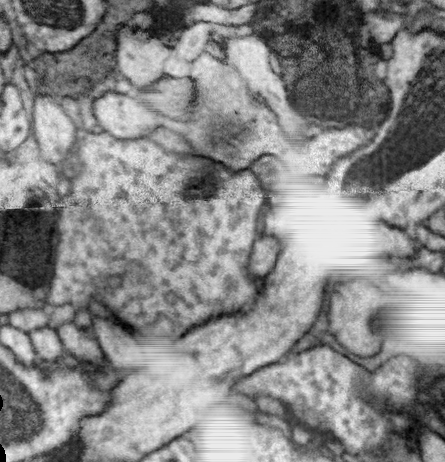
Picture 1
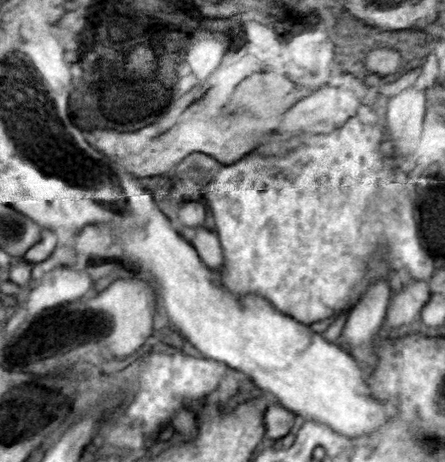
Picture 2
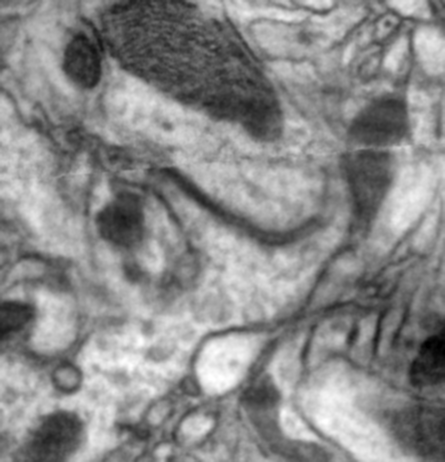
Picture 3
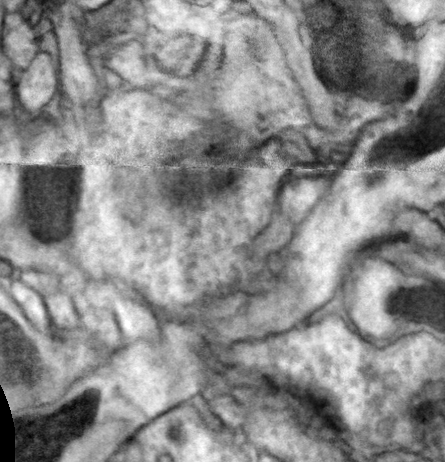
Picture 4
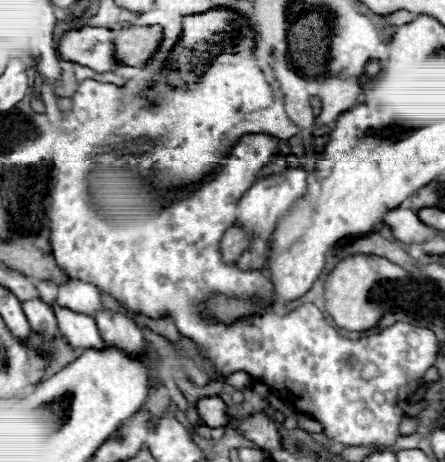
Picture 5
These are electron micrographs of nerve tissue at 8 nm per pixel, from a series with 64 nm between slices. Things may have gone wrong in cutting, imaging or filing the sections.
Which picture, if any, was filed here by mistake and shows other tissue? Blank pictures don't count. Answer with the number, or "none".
none

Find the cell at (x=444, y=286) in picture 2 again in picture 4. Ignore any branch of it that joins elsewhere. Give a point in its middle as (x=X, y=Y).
(x=46, y=284)

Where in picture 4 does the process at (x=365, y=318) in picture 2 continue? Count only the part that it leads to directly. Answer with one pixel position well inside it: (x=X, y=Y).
(x=138, y=324)

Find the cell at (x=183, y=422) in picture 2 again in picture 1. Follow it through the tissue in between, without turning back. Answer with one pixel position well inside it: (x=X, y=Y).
(x=300, y=437)

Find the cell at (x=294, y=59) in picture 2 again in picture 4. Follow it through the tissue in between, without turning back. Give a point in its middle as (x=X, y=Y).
(x=162, y=6)

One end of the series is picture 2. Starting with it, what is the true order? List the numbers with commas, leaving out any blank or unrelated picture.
2, 1, 4, 5, 3

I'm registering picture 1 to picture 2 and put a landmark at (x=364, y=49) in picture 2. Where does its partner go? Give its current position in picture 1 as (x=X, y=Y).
(x=91, y=69)

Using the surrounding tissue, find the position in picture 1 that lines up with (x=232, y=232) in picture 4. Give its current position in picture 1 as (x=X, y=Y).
(x=215, y=264)

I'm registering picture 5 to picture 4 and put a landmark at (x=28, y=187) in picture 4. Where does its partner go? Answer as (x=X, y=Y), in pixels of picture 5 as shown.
(x=2, y=184)

